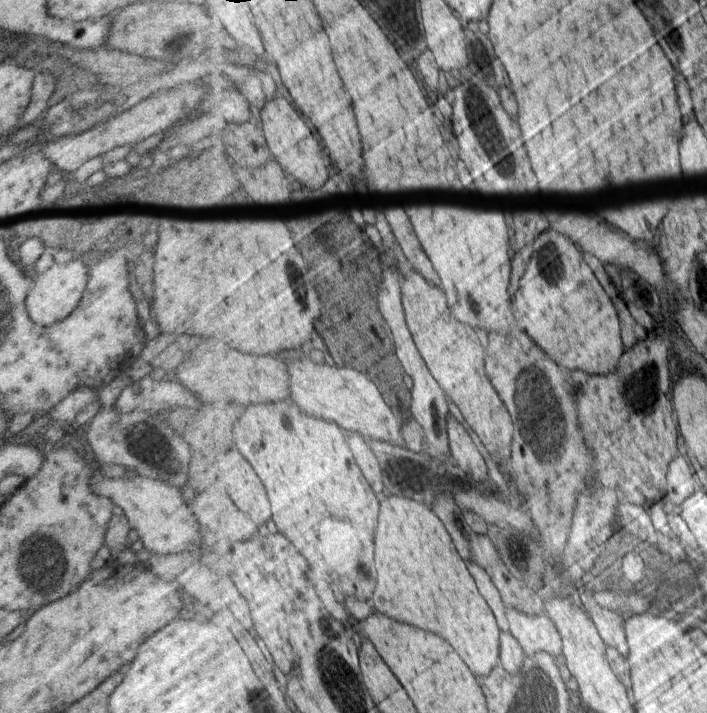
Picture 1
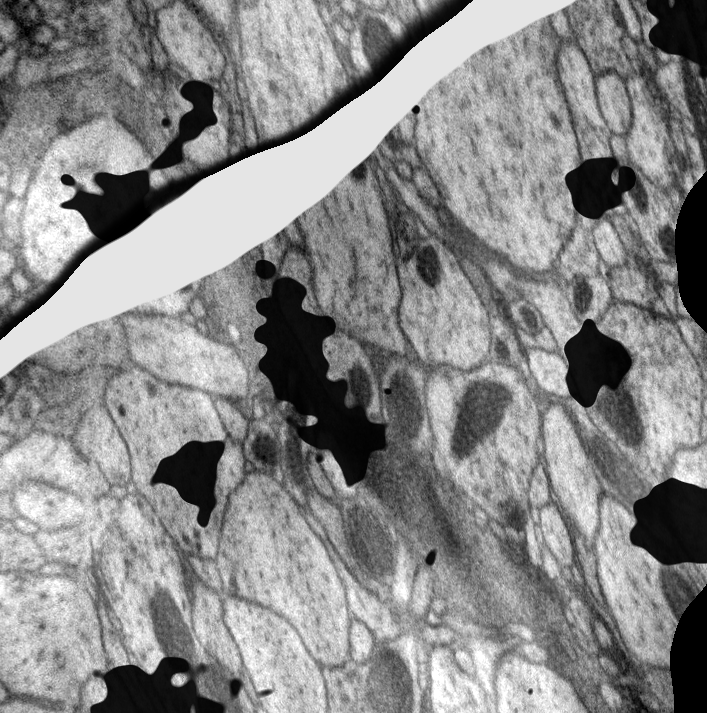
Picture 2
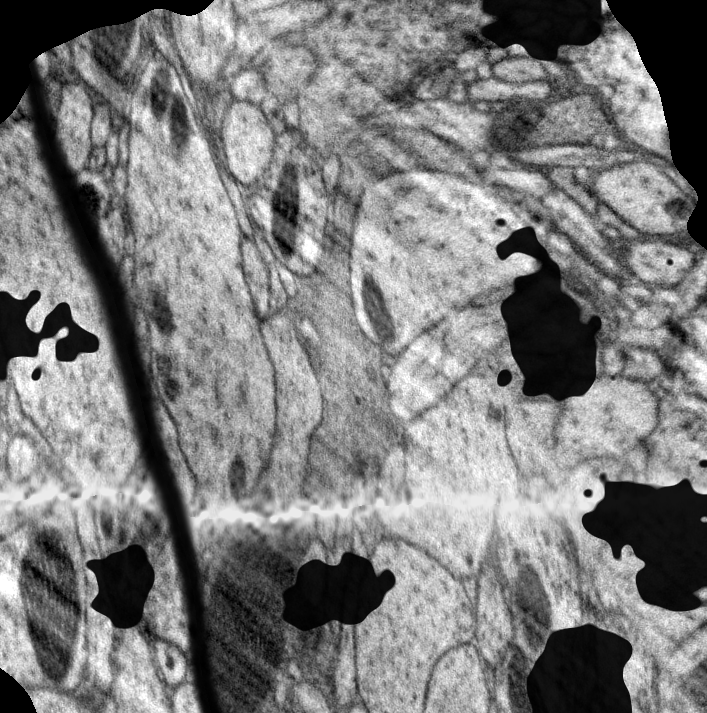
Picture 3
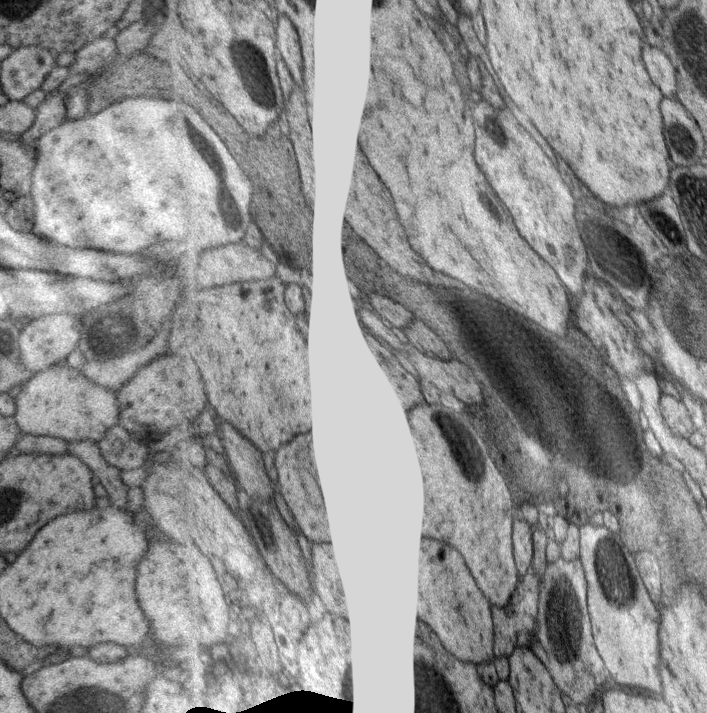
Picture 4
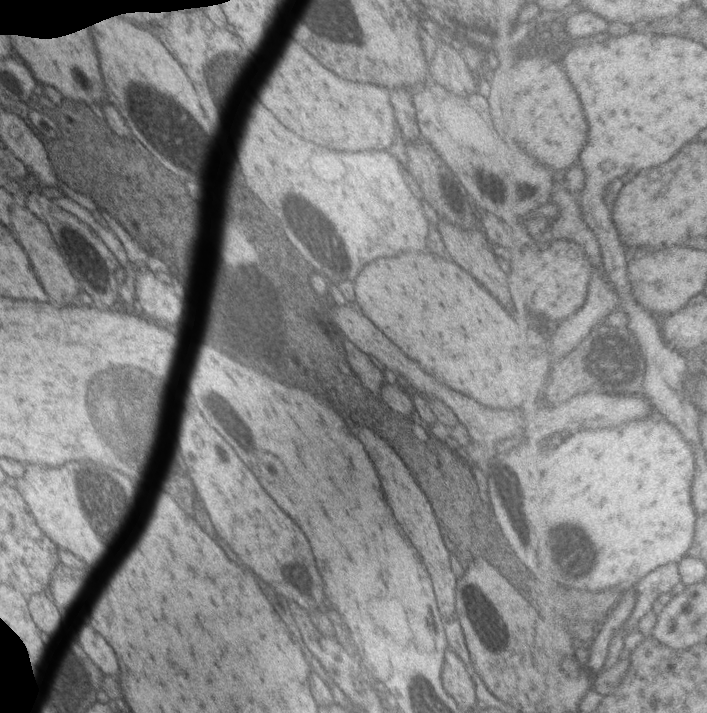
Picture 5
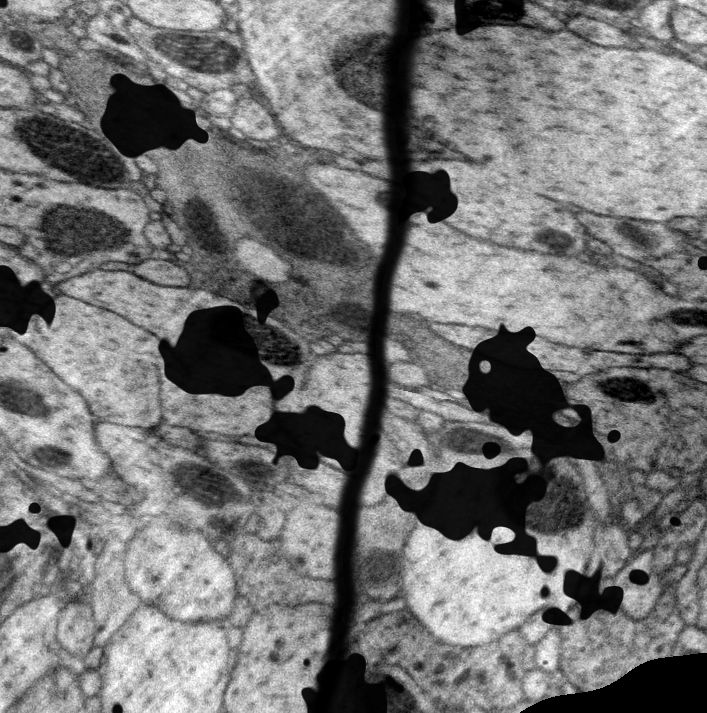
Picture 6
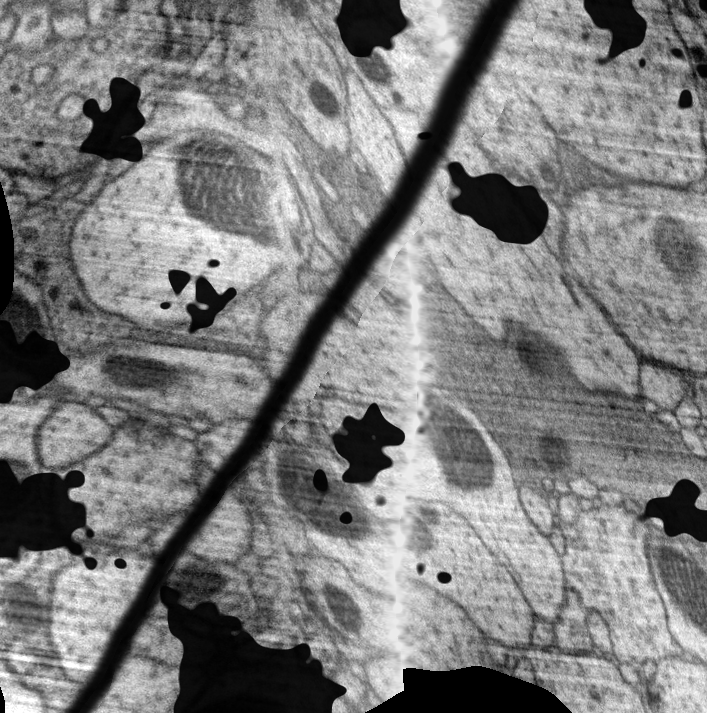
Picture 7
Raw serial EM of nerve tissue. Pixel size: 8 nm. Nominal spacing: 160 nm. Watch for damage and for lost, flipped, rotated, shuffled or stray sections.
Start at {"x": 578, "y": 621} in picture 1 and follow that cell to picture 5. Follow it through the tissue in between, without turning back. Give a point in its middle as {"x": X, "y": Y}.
{"x": 151, "y": 91}

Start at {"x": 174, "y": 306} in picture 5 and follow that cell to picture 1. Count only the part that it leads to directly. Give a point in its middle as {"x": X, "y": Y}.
{"x": 700, "y": 514}

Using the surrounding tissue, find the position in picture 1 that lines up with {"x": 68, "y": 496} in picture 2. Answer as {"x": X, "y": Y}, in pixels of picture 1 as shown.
{"x": 200, "y": 534}

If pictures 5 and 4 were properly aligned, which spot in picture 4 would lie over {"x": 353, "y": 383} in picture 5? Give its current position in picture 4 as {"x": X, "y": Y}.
{"x": 407, "y": 306}

